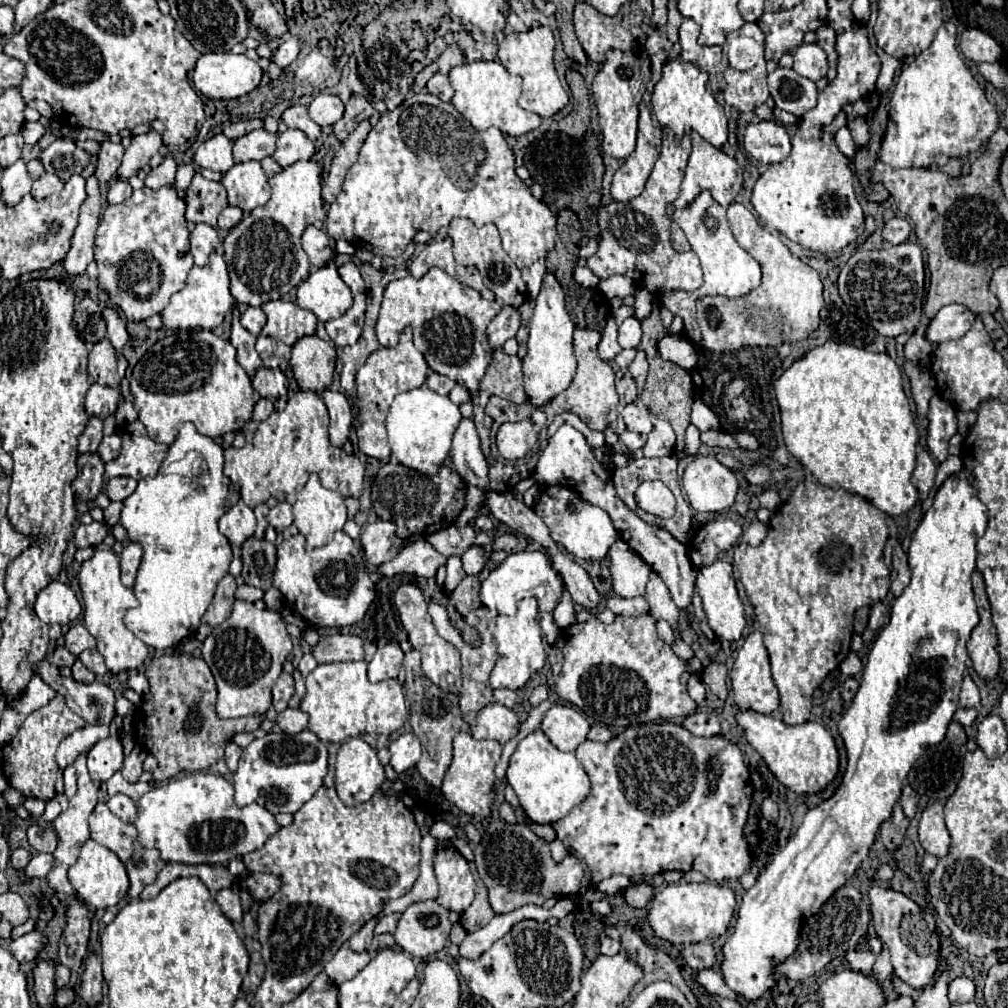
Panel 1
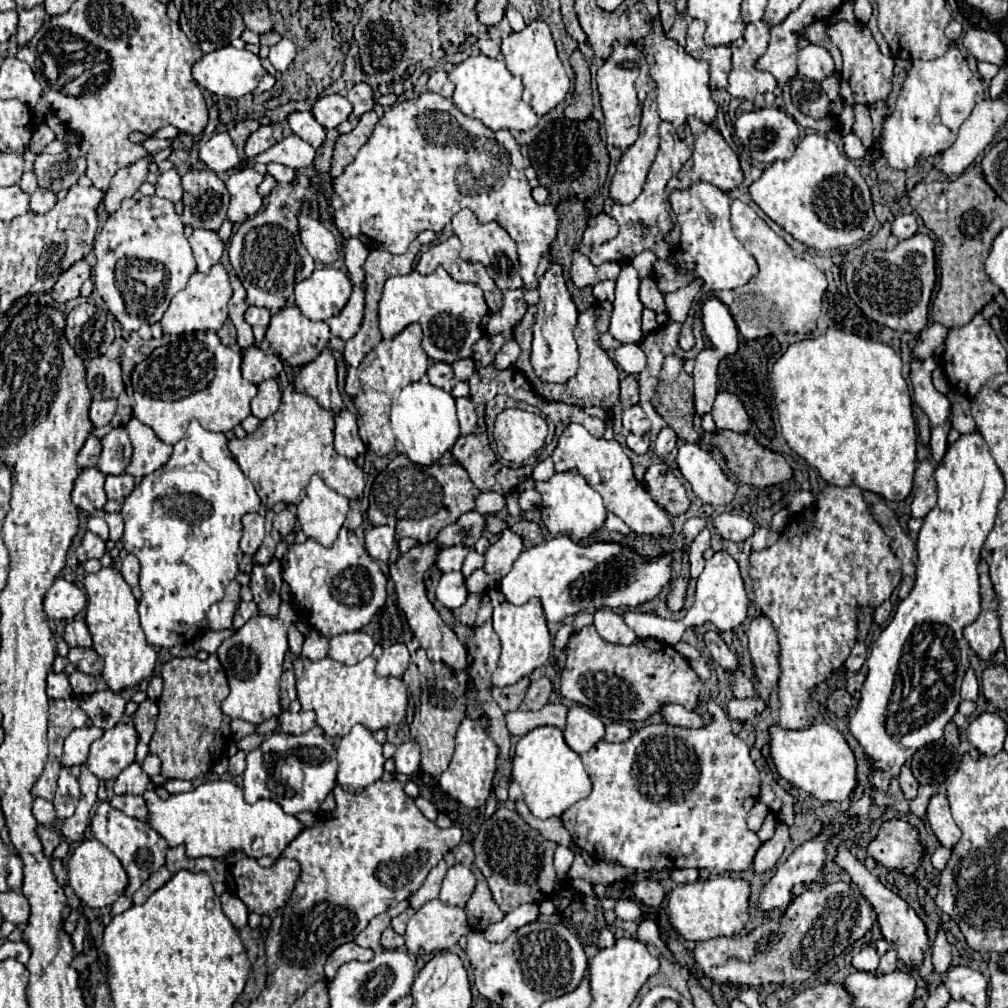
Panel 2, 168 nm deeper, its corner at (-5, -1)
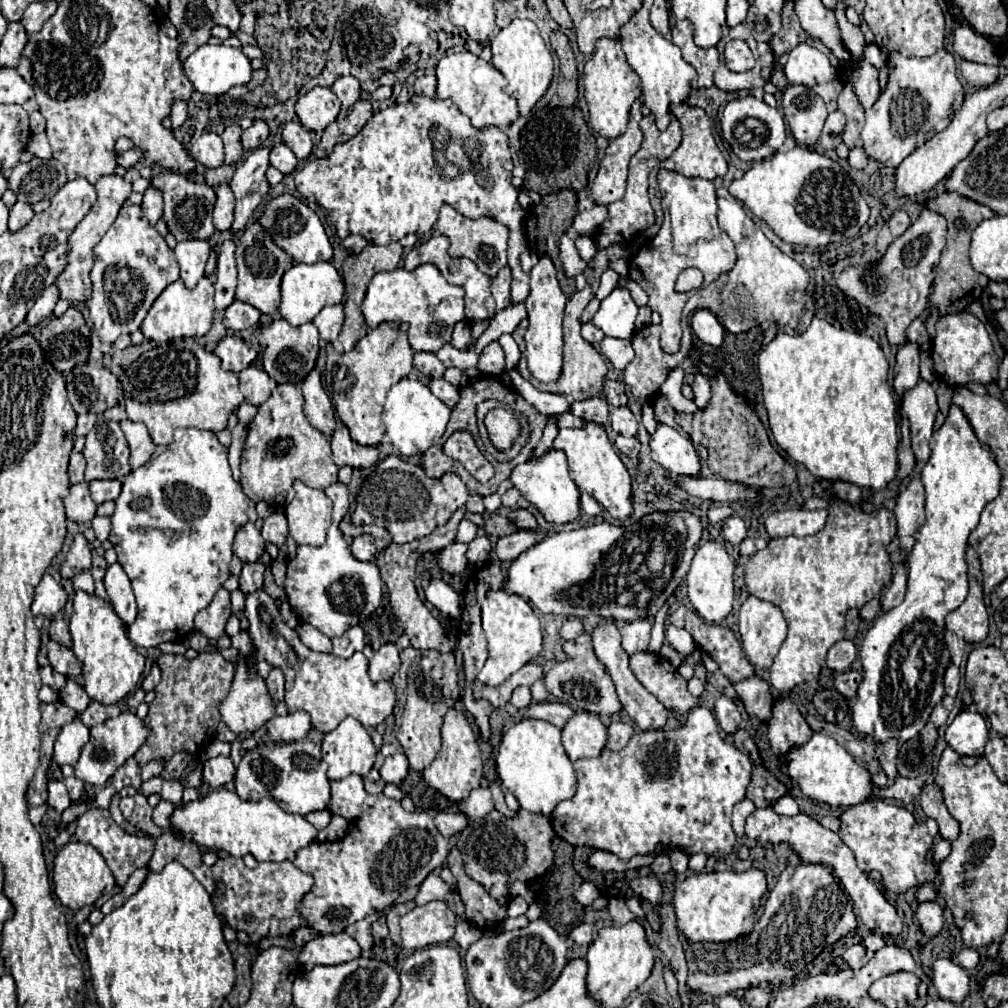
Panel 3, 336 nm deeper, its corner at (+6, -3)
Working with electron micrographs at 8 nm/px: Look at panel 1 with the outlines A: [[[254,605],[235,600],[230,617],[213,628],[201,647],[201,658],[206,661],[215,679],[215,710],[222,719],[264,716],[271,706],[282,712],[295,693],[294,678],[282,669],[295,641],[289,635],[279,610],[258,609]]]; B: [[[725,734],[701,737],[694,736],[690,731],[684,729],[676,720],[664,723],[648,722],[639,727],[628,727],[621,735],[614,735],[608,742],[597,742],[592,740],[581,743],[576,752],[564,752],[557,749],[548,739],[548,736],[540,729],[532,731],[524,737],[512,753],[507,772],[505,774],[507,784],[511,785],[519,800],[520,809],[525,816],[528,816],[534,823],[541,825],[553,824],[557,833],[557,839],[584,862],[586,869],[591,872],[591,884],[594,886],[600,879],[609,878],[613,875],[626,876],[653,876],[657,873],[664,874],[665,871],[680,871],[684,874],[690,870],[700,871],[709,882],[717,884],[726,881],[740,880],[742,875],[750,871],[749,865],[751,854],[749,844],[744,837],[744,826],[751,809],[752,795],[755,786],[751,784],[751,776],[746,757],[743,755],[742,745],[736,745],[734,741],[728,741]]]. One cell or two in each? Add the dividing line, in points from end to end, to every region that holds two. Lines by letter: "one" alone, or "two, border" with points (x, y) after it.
A: two, border (282, 671), (270, 691), (272, 705)
B: two, border (575, 752), (575, 757), (587, 775), (590, 788), (578, 804), (553, 824)

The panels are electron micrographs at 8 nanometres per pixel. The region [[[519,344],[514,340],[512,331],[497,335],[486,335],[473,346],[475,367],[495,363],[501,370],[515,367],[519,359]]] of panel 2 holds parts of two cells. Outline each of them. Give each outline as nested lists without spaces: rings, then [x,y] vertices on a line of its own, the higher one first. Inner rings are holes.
[[[512,331],[504,332],[497,335],[486,335],[481,338],[473,346],[475,367],[487,366],[493,363],[497,352],[503,343],[514,339],[514,333]]]
[[[514,339],[503,343],[503,346],[501,346],[493,361],[496,368],[504,370],[515,367],[515,362],[517,362],[517,359],[519,359],[520,356],[519,347],[519,344]]]

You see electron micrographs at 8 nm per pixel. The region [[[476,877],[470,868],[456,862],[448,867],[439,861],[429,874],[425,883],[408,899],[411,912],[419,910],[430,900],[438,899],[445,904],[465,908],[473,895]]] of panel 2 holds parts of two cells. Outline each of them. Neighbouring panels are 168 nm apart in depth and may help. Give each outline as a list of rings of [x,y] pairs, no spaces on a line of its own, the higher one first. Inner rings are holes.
[[[439,861],[429,874],[425,883],[421,885],[419,890],[416,890],[414,894],[408,899],[408,906],[411,912],[419,910],[430,900],[439,899],[440,888],[445,874],[447,873],[448,865],[444,861]]]
[[[456,862],[454,866],[447,869],[438,900],[451,906],[465,908],[473,895],[475,886],[476,877],[473,871]]]

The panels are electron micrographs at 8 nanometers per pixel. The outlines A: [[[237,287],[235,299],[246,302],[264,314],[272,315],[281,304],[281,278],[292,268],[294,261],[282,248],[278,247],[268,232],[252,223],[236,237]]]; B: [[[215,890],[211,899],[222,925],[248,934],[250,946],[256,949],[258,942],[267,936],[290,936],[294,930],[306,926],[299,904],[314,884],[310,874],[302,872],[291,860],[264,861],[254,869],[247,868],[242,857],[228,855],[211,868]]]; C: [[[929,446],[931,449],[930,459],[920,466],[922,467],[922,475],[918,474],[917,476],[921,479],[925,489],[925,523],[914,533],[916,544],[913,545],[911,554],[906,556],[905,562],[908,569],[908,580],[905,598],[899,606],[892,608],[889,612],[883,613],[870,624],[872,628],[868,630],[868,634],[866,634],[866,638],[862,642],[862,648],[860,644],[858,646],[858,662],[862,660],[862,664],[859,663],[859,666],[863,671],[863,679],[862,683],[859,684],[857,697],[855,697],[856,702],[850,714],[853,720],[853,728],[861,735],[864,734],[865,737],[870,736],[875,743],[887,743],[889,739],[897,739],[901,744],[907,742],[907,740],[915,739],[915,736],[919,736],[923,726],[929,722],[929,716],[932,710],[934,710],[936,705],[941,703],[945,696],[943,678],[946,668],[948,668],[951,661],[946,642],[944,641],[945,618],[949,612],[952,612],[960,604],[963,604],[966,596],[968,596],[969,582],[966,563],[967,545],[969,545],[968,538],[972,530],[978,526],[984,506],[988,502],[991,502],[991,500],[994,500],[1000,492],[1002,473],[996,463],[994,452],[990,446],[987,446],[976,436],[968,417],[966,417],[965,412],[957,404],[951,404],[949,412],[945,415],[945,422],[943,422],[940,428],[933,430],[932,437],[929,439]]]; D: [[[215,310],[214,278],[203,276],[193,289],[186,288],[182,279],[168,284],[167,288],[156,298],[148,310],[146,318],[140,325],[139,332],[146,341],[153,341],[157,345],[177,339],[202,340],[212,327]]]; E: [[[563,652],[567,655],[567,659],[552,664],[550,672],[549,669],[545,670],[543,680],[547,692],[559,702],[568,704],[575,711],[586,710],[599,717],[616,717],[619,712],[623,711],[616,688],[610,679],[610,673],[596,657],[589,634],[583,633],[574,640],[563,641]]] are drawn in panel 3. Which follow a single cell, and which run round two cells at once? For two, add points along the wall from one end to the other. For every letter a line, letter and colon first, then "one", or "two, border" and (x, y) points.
A: one
B: one
C: one
D: one
E: one

